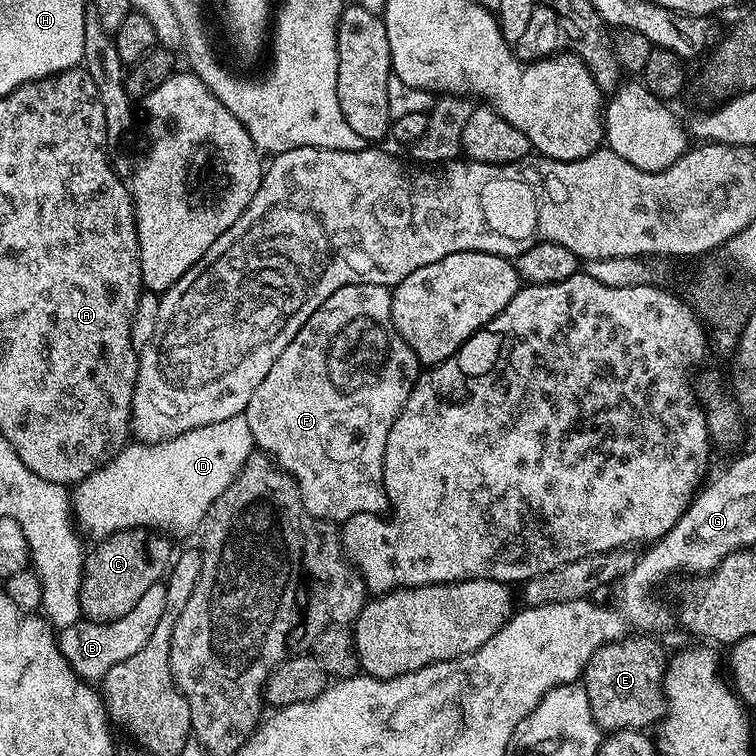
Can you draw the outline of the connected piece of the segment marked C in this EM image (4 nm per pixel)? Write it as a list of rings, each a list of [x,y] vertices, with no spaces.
[[[131,528],[103,537],[97,543],[100,545],[84,557],[80,590],[83,619],[101,624],[122,618],[122,614],[130,614],[138,598],[142,598],[150,586],[165,579],[174,556],[171,542],[165,533],[150,528]]]

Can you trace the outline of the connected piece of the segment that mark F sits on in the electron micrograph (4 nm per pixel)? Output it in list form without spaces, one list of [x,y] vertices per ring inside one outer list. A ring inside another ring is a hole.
[[[347,284],[342,286],[342,290],[330,294],[330,298],[326,298],[326,302],[318,306],[314,314],[310,314],[302,330],[294,334],[290,346],[286,346],[286,350],[278,354],[278,362],[270,366],[270,374],[262,378],[258,390],[254,390],[242,415],[247,418],[250,428],[254,428],[252,436],[258,436],[258,442],[262,442],[262,450],[267,444],[270,444],[270,449],[278,448],[278,458],[282,458],[280,467],[284,469],[290,464],[290,470],[298,474],[297,480],[302,480],[300,492],[306,492],[304,505],[310,506],[315,516],[320,516],[318,464],[332,464],[326,466],[332,468],[332,480],[326,480],[328,490],[324,496],[328,498],[326,502],[332,502],[332,506],[322,508],[322,514],[330,514],[333,522],[349,520],[354,514],[374,513],[380,516],[389,509],[384,486],[386,438],[389,437],[390,427],[401,413],[421,370],[422,365],[417,356],[394,326],[391,289],[382,284]],[[350,426],[358,426],[358,430],[344,430]],[[344,432],[356,432],[360,436],[360,446],[352,444],[354,438],[332,438],[332,434],[344,436]],[[322,448],[336,448],[336,454]],[[358,454],[360,472],[352,466]]]

